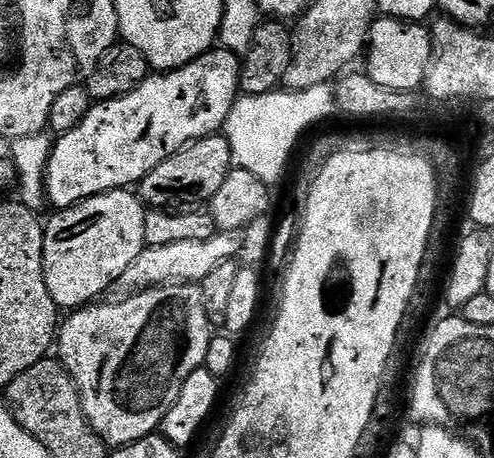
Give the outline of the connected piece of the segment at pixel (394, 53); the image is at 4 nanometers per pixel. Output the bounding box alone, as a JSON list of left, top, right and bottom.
[367,17,433,92]

